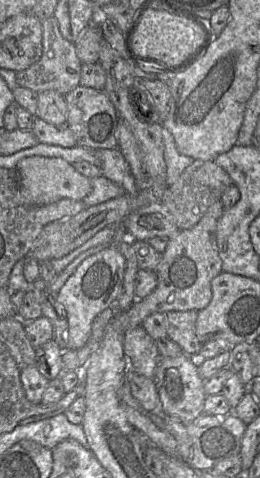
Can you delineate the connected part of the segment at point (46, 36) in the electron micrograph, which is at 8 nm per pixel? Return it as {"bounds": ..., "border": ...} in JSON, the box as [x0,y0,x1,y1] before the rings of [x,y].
{"bounds":[16,16,82,95],"border":[[[54,16],[42,21],[42,47],[40,59],[25,70],[16,73],[18,86],[37,93],[53,90],[66,95],[80,85],[82,62],[77,56],[75,43],[65,39]]]}

